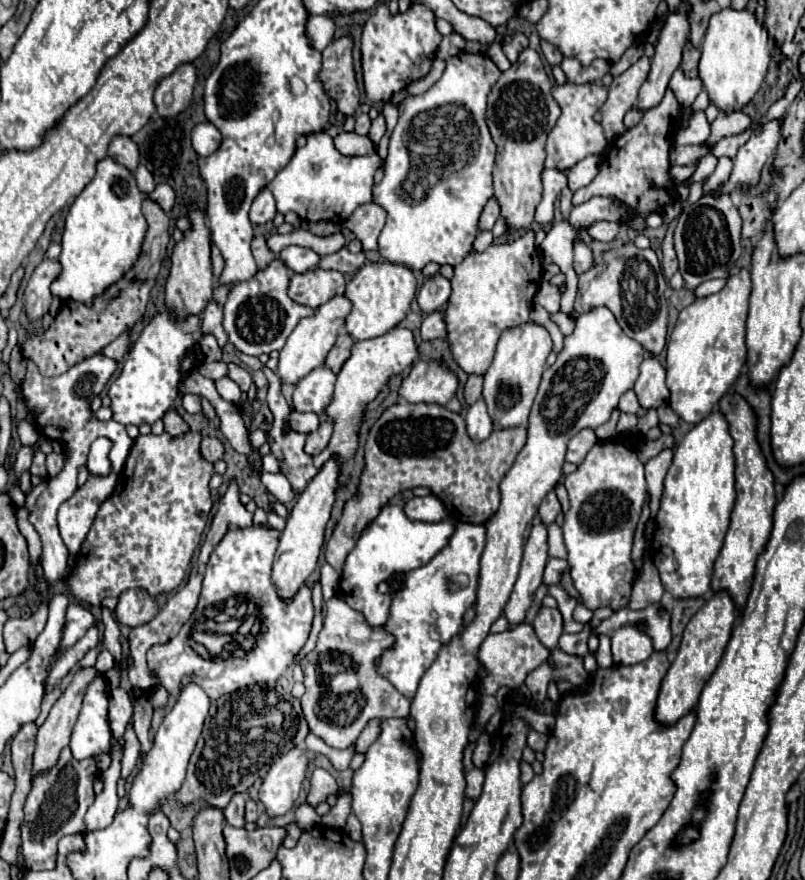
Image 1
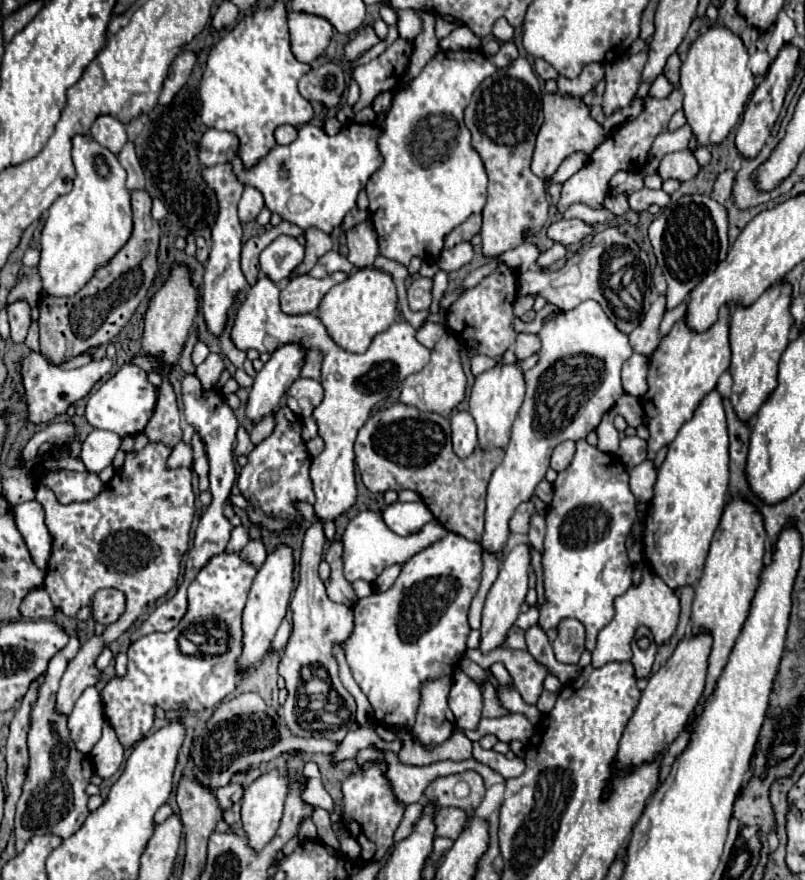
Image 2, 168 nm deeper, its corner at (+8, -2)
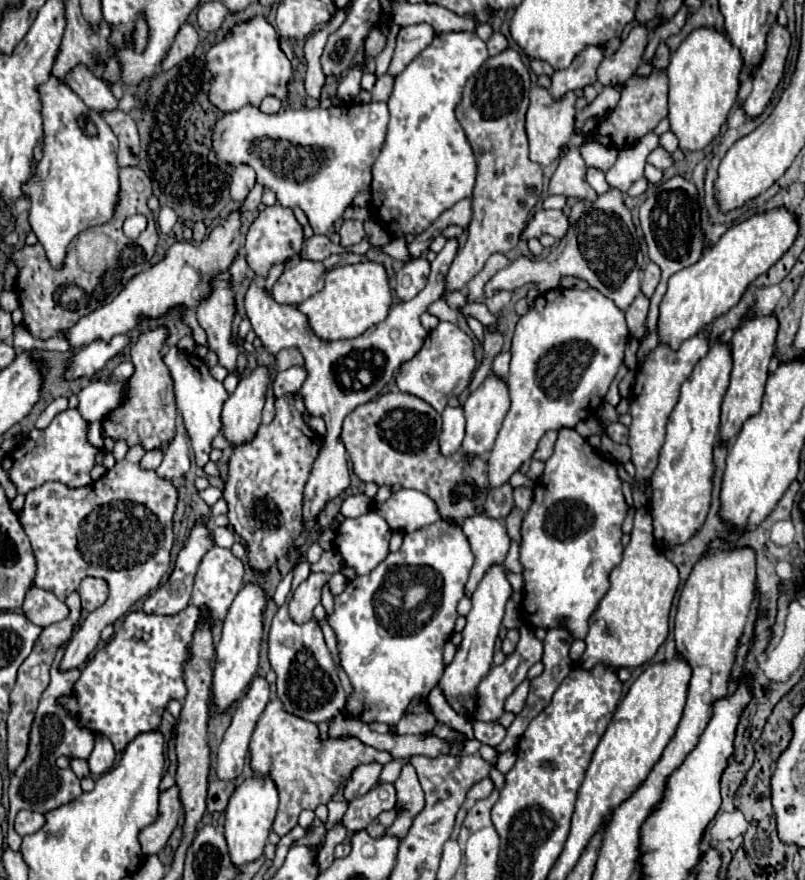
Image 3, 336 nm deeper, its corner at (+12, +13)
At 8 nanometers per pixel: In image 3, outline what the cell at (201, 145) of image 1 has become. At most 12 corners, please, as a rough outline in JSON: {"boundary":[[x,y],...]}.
{"boundary":[[386,102],[224,114],[248,164],[314,234],[370,190]]}

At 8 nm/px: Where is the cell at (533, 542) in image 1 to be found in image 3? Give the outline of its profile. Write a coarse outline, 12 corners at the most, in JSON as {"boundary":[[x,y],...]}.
{"boundary":[[504,564],[472,594],[462,646],[440,688],[460,712],[492,666],[512,594]]}

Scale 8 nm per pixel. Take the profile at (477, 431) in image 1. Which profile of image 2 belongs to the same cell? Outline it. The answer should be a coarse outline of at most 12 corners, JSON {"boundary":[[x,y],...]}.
{"boundary":[[468,411],[452,415],[454,453],[464,459],[476,445]]}

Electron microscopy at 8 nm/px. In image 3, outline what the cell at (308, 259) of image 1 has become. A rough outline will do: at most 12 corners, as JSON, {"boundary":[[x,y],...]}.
{"boundary":[[270,206],[246,234],[246,260],[266,278],[302,250],[290,208]]}

